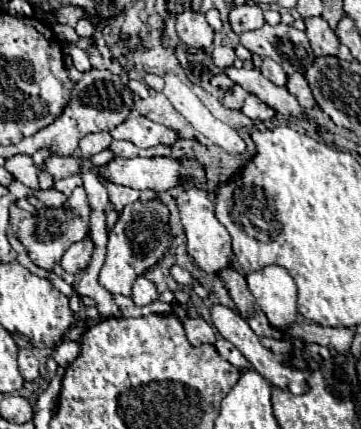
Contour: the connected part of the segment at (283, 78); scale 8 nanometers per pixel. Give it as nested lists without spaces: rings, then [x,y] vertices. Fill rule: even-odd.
[[[269,57],[263,59],[261,73],[263,73],[271,83],[275,83],[275,85],[279,85],[279,87],[283,87],[283,85],[287,83],[287,75],[285,75],[285,71],[281,69],[281,65],[275,63],[275,61],[269,59]]]

